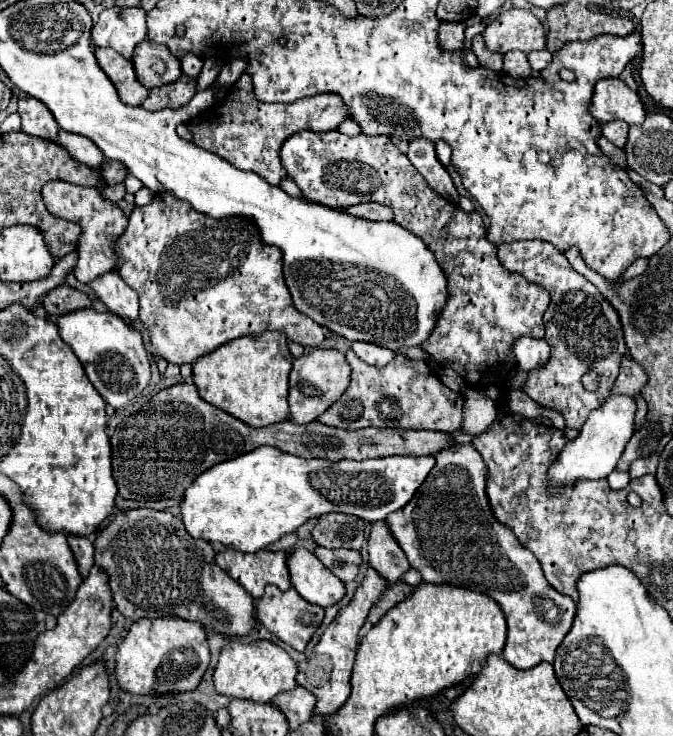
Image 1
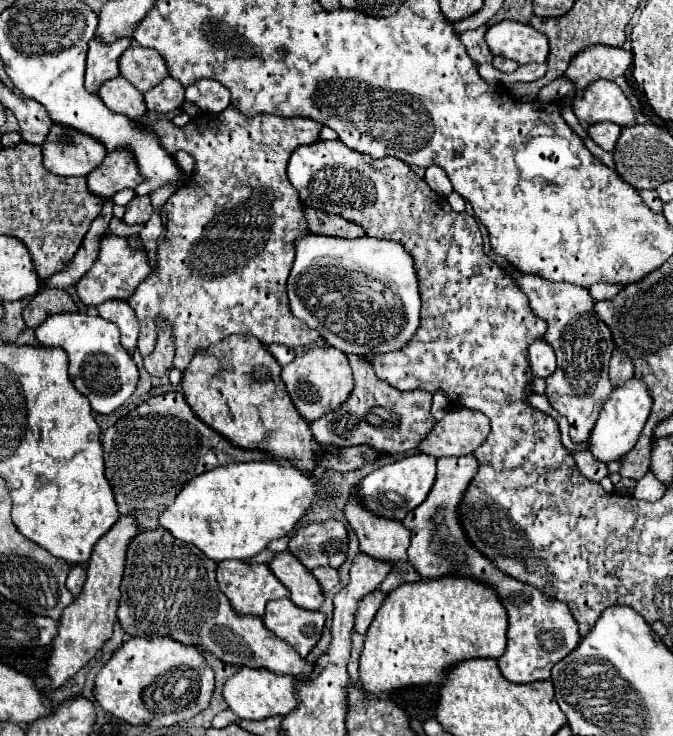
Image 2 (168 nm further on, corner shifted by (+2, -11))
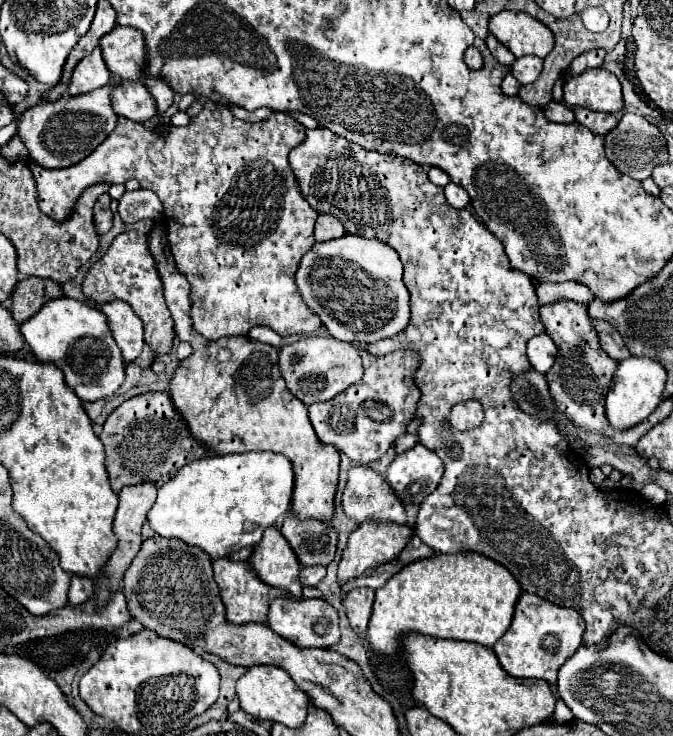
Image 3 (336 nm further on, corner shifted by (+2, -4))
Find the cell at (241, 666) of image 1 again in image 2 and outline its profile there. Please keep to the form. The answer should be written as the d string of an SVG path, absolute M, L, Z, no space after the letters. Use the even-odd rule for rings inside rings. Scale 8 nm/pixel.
M247 665L239 667L235 675L231 675L223 685L223 699L227 707L239 719L267 719L273 715L287 715L291 709L297 707L293 697L295 691L295 677L291 675L277 675L269 669L251 669Z

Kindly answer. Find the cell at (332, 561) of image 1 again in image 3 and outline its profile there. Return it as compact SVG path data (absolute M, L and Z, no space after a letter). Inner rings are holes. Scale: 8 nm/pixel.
M307 566L307 568L301 568L299 582L303 586L317 586L323 576L325 576L325 568L323 566Z

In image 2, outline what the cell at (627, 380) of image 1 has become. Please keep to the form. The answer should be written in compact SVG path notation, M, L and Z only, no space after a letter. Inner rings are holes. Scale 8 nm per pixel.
M615 349L613 357L611 357L611 365L609 365L609 379L613 383L613 387L619 387L621 383L629 381L633 377L633 363L627 357L625 351Z

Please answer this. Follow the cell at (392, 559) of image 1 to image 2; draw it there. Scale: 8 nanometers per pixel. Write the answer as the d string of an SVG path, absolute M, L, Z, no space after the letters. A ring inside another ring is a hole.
M353 493L345 505L345 517L359 537L361 553L389 563L407 559L409 531L401 525L401 521L381 519L371 511L365 511Z

